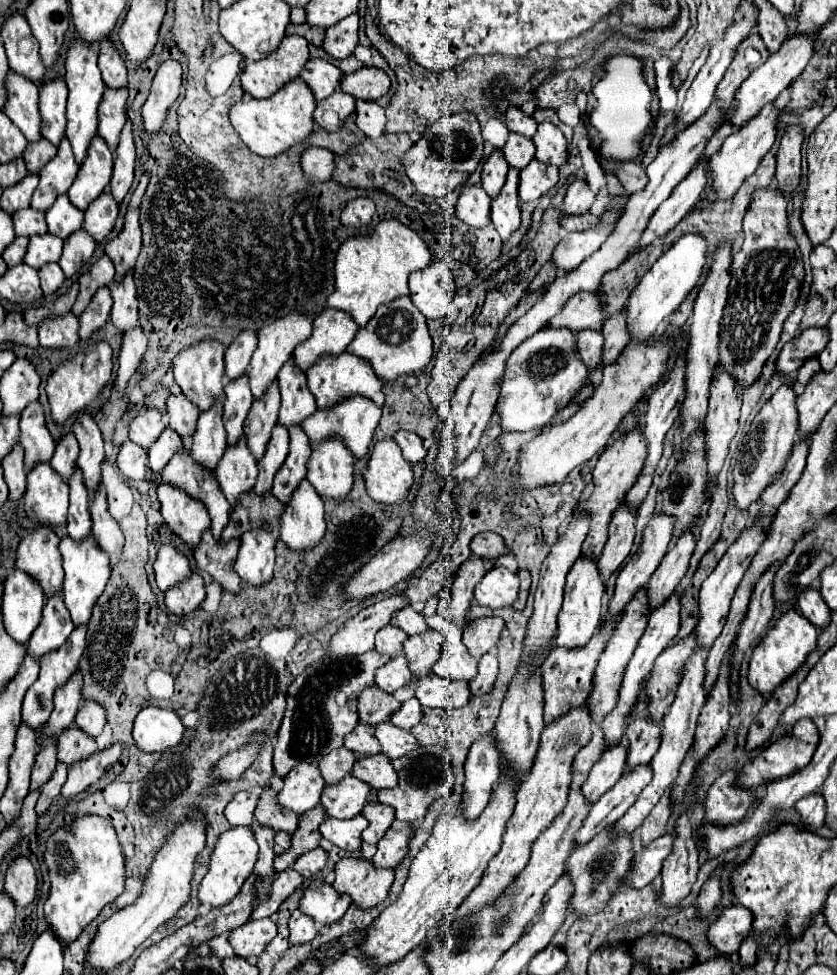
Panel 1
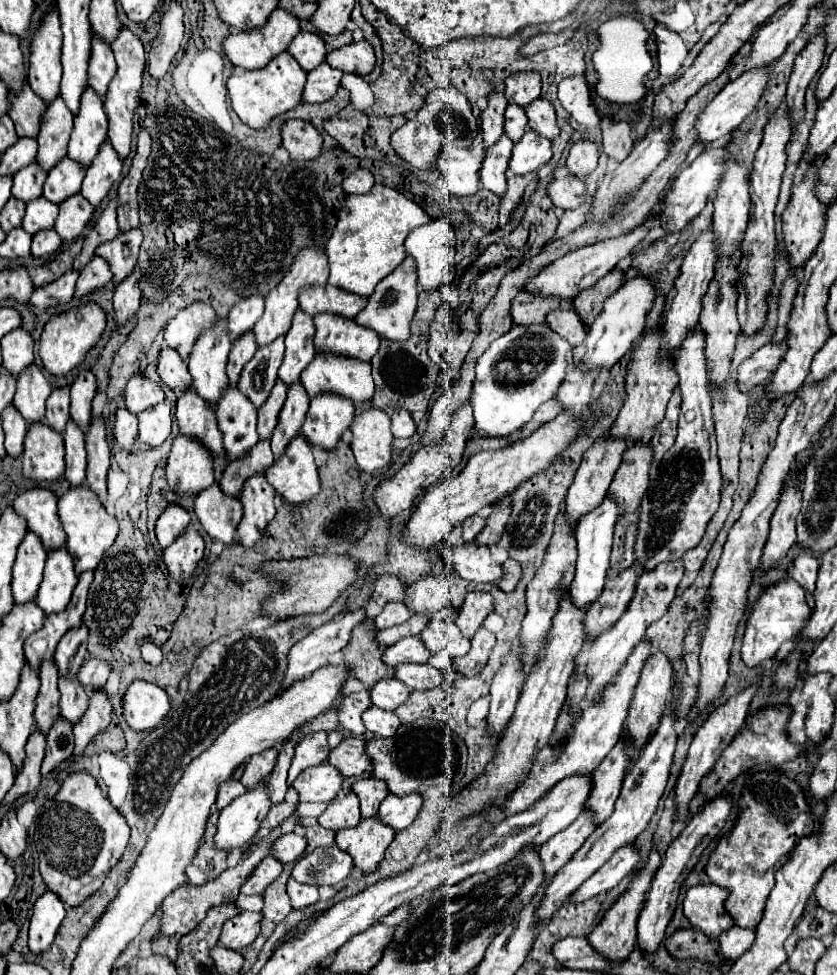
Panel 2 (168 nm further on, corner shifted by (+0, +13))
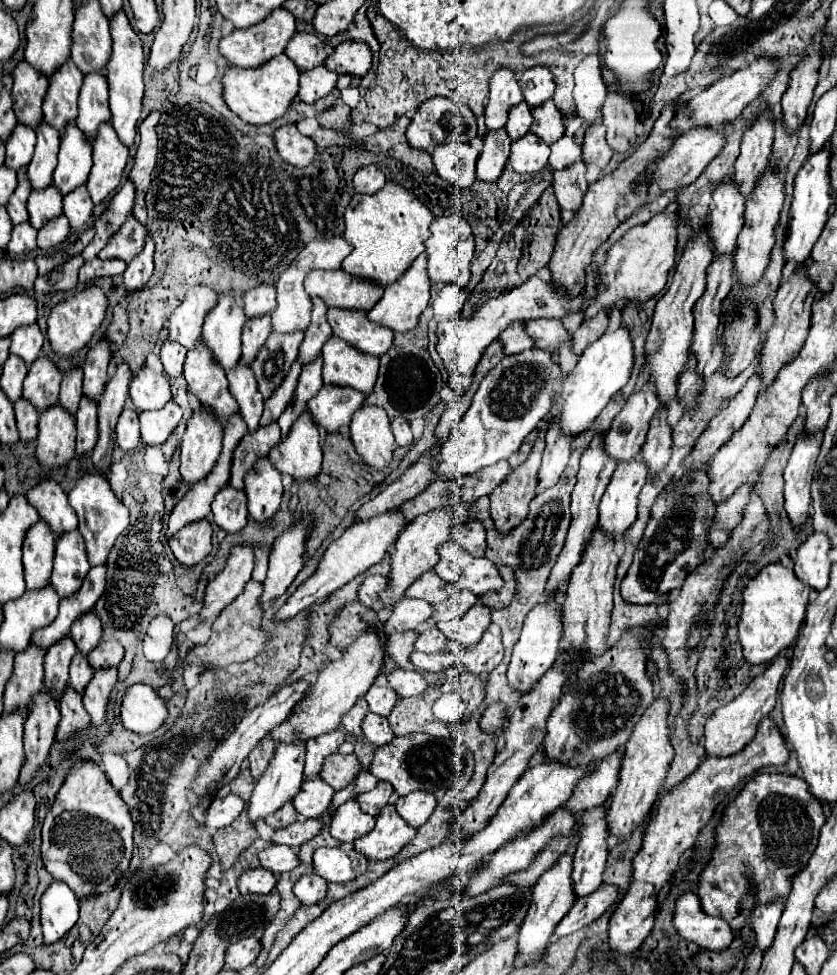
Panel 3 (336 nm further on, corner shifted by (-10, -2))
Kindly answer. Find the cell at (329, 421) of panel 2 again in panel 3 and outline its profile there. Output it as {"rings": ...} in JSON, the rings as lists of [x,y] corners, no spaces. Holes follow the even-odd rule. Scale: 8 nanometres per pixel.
{"rings":[[[321,388],[321,392],[309,400],[309,414],[313,418],[313,422],[317,424],[317,428],[323,428],[327,434],[337,434],[343,426],[347,428],[351,424],[353,414],[361,408],[363,404],[363,396],[361,392],[349,392],[349,388]]]}

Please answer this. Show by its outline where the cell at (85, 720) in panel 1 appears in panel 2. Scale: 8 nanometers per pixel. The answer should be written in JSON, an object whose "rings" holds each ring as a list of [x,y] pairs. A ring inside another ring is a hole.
{"rings":[[[87,657],[83,661],[83,665],[79,667],[77,679],[87,687],[87,689],[101,689],[109,677],[111,665],[107,665],[107,661],[99,659],[99,657]]]}

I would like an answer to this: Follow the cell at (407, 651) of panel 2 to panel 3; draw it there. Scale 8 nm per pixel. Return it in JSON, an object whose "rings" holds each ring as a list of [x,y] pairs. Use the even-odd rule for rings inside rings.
{"rings":[[[413,652],[411,662],[415,668],[419,668],[423,672],[441,672],[441,670],[447,670],[455,664],[455,656],[453,656],[453,652],[447,652],[447,654]]]}

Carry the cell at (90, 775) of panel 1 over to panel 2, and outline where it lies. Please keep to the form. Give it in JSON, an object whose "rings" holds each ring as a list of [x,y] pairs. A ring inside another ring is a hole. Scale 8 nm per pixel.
{"rings":[[[95,689],[95,693],[89,697],[89,709],[87,713],[79,719],[79,723],[73,725],[73,735],[75,735],[75,755],[83,753],[89,741],[103,731],[109,721],[111,721],[111,703],[109,697],[105,695],[103,689]]]}

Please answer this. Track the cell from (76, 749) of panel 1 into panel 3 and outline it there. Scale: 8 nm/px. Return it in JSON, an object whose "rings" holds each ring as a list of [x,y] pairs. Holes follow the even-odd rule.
{"rings":[[[79,652],[73,656],[71,660],[71,678],[69,678],[69,688],[75,690],[77,694],[83,694],[87,684],[91,682],[93,672],[89,668],[89,662],[85,656],[81,656]]]}

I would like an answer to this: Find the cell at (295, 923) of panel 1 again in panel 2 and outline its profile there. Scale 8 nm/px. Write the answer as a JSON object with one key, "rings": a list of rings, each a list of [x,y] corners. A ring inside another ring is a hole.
{"rings":[[[291,877],[291,881],[287,883],[287,893],[291,897],[291,903],[295,909],[301,909],[301,907],[309,907],[313,903],[319,901],[319,893],[317,893],[317,885],[303,885],[299,881],[295,881]]]}

